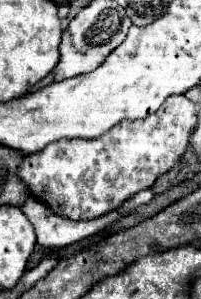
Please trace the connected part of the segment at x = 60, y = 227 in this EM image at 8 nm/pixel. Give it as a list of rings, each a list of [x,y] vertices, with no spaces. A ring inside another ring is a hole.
[[[148,187],[148,189],[142,189],[142,191],[138,191],[136,195],[132,195],[128,201],[124,201],[124,203],[120,205],[120,209],[114,209],[114,211],[110,211],[110,213],[98,217],[98,219],[90,219],[90,221],[72,221],[72,219],[68,219],[68,217],[56,215],[46,203],[42,203],[42,201],[36,199],[36,197],[26,199],[26,203],[22,205],[22,211],[24,211],[26,217],[32,221],[34,229],[36,229],[38,243],[40,243],[42,247],[66,247],[66,245],[70,245],[70,243],[76,243],[76,241],[80,241],[80,239],[84,239],[84,237],[88,237],[88,235],[94,235],[94,233],[102,231],[104,227],[108,227],[108,225],[120,221],[120,219],[126,217],[130,211],[138,209],[140,205],[150,203],[150,201],[154,199],[154,195],[156,195],[156,193],[154,193],[150,187]]]

